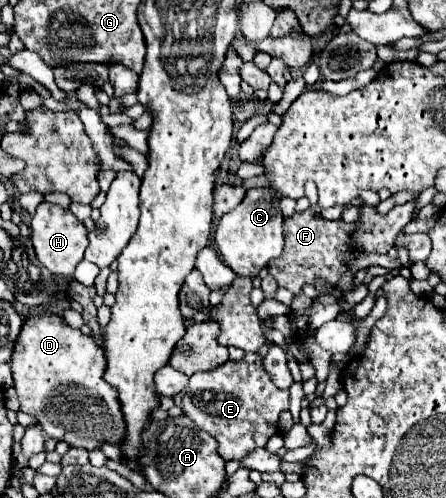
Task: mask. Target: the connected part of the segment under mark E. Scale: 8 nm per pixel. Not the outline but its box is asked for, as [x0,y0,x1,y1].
[174,354,288,460]

